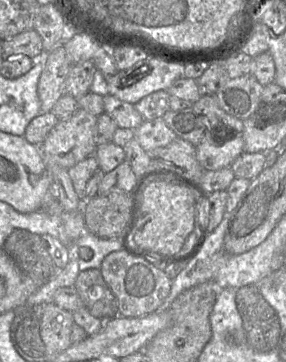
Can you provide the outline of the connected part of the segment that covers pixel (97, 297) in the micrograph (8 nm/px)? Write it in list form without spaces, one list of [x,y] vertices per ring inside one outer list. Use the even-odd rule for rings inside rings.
[[[100,269],[80,271],[74,287],[92,316],[107,320],[119,315],[117,299],[103,279]]]

